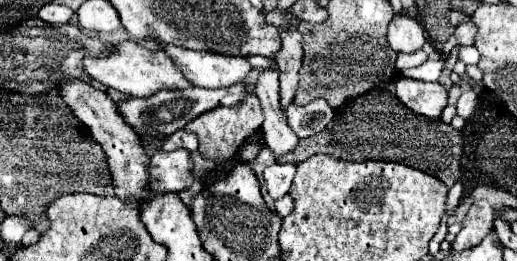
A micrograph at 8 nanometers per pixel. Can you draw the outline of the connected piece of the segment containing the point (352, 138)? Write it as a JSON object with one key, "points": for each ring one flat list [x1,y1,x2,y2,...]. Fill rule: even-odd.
{"points":[[394,83,376,87,336,109,334,119,326,125,320,135,328,135,328,143,320,147,320,153,344,161,366,161,366,159,388,159,400,161,410,167,418,167,442,179,448,187,460,177,460,157,462,157,462,137,452,125,438,119,420,117,408,107,404,107,394,95]]}

